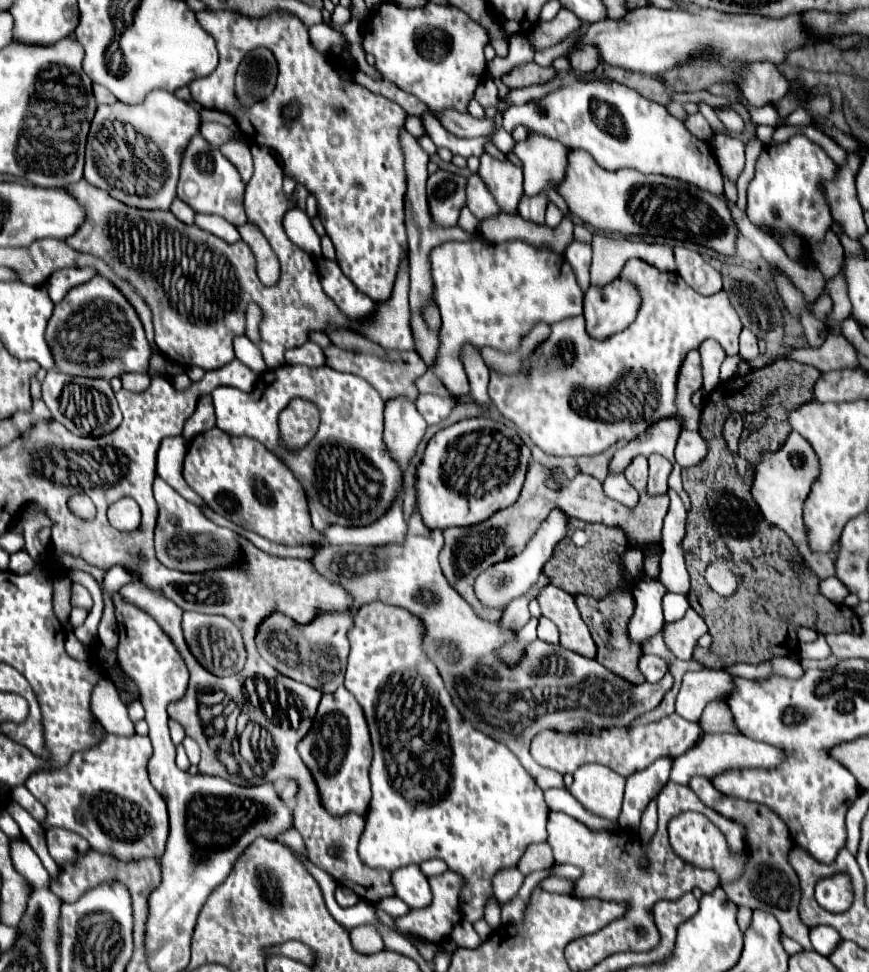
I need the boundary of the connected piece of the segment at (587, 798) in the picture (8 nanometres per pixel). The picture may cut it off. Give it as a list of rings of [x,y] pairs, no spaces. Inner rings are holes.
[[[584,765],[573,773],[574,781],[568,791],[592,815],[618,823],[622,811],[624,777],[604,765]]]

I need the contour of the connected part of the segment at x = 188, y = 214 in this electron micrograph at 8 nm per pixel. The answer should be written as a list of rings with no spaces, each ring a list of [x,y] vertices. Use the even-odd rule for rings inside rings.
[[[174,199],[172,201],[172,207],[170,207],[170,211],[180,219],[180,221],[184,221],[184,223],[188,223],[188,225],[192,225],[194,223],[194,211],[182,201],[182,199]]]

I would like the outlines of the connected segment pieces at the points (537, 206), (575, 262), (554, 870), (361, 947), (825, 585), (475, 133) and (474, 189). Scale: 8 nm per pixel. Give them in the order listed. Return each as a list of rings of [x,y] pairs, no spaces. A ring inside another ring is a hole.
[[[522,195],[520,205],[518,205],[518,213],[520,213],[520,217],[524,217],[526,221],[544,225],[546,205],[548,205],[548,197],[546,197],[546,195],[534,195],[534,197]]]
[[[572,241],[568,245],[568,249],[564,251],[564,257],[566,261],[570,263],[574,275],[576,275],[576,281],[578,285],[586,291],[590,287],[590,259],[592,259],[592,249],[588,243],[580,243],[580,241]]]
[[[552,865],[548,871],[550,871],[552,875],[568,877],[568,879],[576,879],[576,877],[580,877],[580,875],[582,875],[582,871],[580,871],[580,869],[576,869],[576,867],[572,867],[572,865]]]
[[[361,925],[350,930],[353,948],[361,954],[373,954],[384,949],[385,945],[374,925]]]
[[[828,577],[828,579],[822,579],[820,581],[820,593],[826,597],[826,599],[830,599],[832,603],[842,603],[844,601],[844,597],[848,595],[848,591],[846,591],[846,587],[836,579],[836,577]]]
[[[440,113],[438,121],[456,137],[482,137],[496,131],[494,119],[476,119],[468,113]]]
[[[470,175],[468,177],[468,189],[466,189],[468,197],[466,197],[466,205],[468,209],[478,217],[478,219],[484,219],[484,217],[490,217],[494,213],[498,213],[498,207],[492,199],[492,195],[488,193],[486,185],[482,183],[482,179],[478,175]]]

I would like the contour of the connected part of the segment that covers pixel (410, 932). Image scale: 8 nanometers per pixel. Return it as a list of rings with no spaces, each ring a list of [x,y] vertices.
[[[444,871],[442,875],[436,877],[428,877],[430,889],[432,889],[432,903],[422,907],[422,909],[410,909],[406,915],[396,917],[394,925],[396,929],[410,937],[410,939],[426,939],[430,943],[440,943],[442,939],[448,939],[452,927],[456,927],[462,921],[462,913],[460,913],[460,893],[464,887],[464,879],[460,873],[454,871]]]

